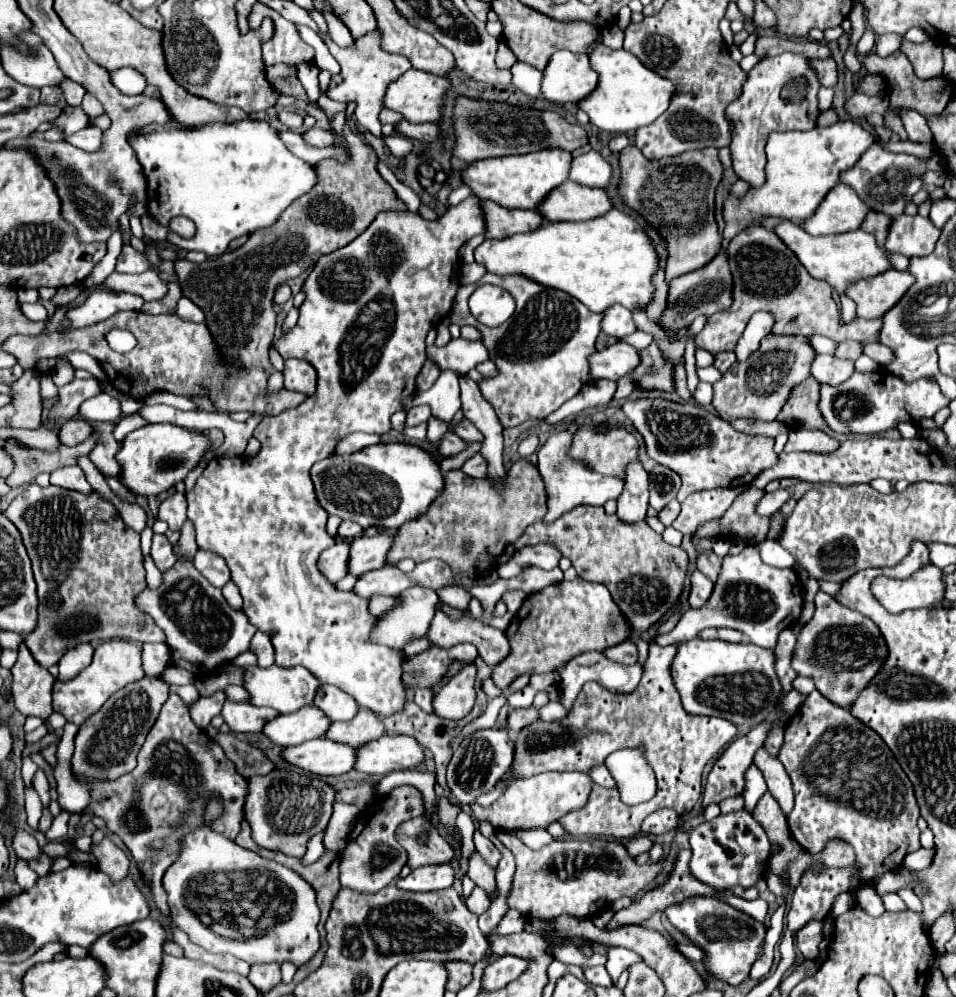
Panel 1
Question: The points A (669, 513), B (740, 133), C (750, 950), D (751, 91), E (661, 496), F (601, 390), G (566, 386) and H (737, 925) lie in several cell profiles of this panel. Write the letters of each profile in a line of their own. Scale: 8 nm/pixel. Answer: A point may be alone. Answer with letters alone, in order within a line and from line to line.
A
B D
C H
E
F
G

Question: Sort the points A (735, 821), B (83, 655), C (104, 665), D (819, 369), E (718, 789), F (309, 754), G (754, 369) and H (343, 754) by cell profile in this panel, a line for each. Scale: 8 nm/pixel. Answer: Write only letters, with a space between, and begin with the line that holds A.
A
B
C
D
E
F H
G

